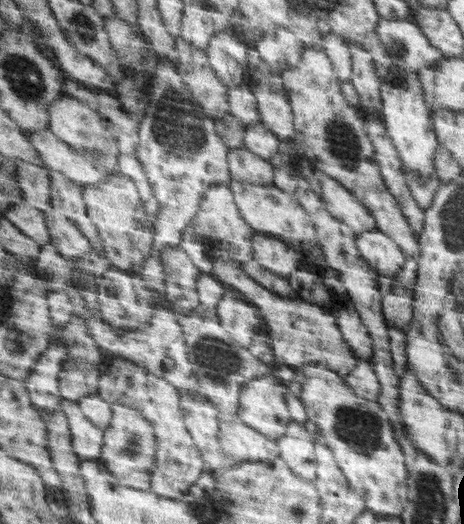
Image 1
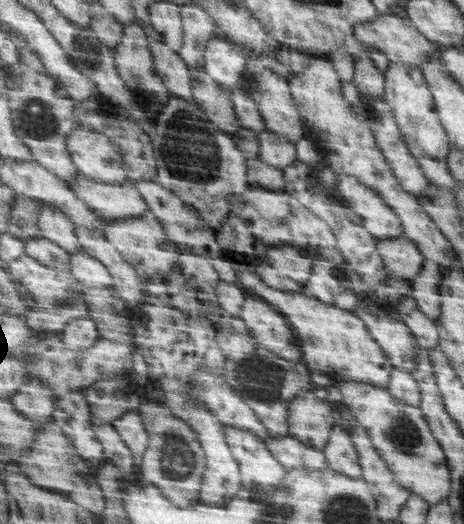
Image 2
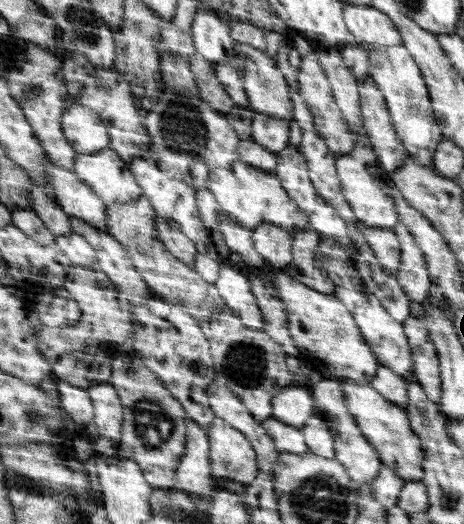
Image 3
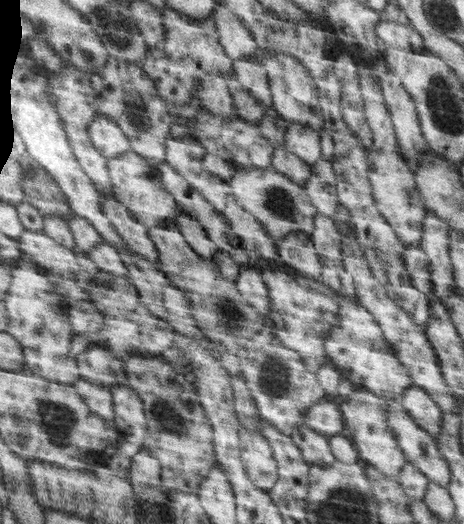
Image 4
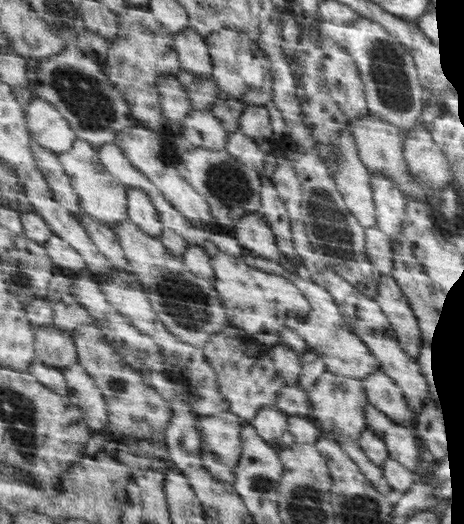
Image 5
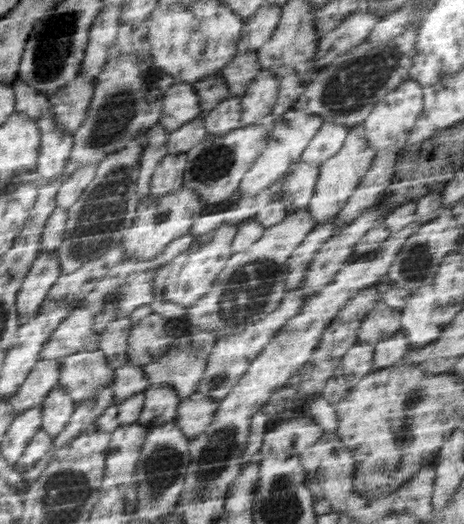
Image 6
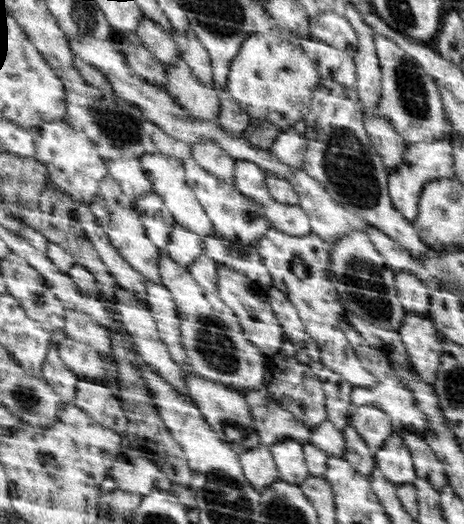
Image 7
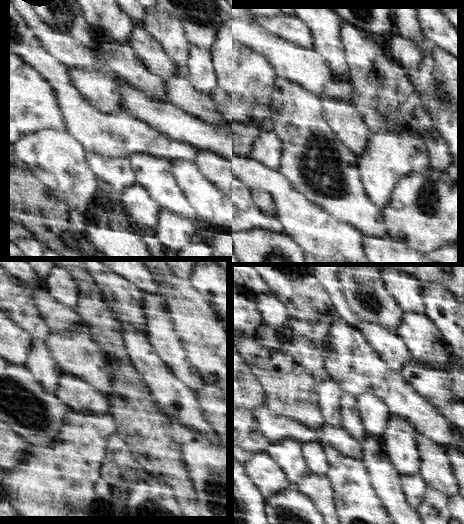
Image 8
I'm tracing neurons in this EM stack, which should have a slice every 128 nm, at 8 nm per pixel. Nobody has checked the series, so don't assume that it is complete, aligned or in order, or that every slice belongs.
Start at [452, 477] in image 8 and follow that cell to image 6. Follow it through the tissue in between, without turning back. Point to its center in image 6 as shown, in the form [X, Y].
[44, 378]

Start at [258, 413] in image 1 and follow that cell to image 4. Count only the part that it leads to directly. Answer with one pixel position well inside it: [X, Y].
[324, 417]

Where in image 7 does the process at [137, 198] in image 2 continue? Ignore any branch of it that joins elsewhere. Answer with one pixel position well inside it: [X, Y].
[118, 212]

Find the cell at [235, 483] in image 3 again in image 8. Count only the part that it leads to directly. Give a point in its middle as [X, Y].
[263, 471]

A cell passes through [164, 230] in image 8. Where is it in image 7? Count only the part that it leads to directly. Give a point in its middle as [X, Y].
[184, 247]

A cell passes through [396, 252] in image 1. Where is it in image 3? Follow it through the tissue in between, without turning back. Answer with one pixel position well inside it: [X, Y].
[385, 244]

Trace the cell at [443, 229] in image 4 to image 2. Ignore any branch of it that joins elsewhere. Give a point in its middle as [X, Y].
[427, 290]

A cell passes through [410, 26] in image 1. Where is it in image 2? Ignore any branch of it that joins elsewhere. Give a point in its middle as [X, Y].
[400, 40]

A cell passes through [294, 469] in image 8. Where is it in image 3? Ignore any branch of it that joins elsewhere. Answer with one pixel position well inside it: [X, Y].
[285, 439]

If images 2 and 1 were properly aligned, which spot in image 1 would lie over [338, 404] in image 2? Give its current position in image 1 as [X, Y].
[301, 399]

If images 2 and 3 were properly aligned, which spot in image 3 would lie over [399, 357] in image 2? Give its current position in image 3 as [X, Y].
[379, 344]

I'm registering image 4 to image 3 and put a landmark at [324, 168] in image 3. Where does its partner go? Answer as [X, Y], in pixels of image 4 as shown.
[353, 178]

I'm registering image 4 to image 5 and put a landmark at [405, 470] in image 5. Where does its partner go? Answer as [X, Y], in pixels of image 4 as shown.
[445, 494]

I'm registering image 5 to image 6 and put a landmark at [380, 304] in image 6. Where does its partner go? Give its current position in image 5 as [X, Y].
[56, 320]

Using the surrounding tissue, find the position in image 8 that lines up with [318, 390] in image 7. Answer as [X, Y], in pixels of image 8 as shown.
[313, 388]

